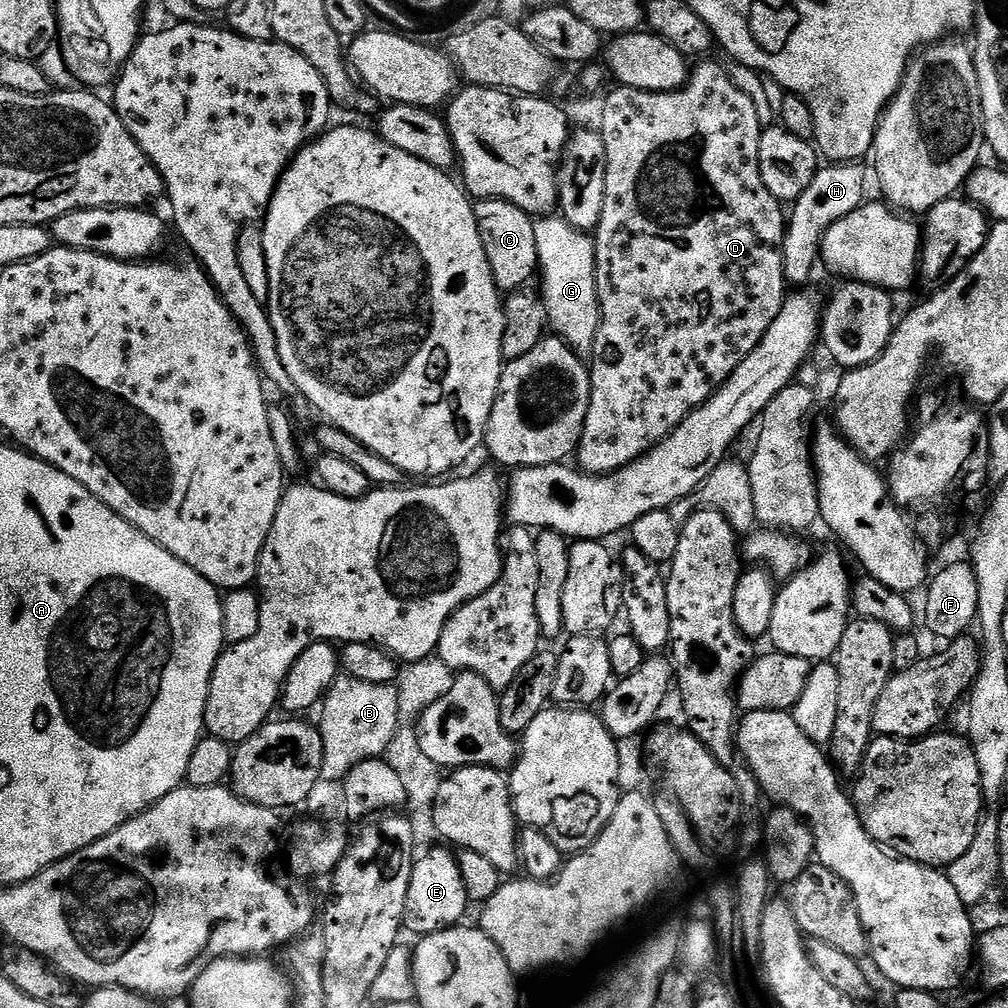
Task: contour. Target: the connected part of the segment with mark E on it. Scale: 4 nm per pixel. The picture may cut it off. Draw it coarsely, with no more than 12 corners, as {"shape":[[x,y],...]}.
{"shape":[[448,846],[413,859],[403,923],[416,934],[461,923],[470,907]]}

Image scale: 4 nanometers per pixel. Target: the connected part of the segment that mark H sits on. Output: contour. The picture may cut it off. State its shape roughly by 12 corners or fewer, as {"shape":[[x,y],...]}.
{"shape":[[855,161],[819,167],[785,227],[785,281],[803,287],[826,229],[865,203]]}

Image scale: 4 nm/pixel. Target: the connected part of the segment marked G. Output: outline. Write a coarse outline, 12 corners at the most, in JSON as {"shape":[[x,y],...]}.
{"shape":[[535,221],[551,331],[591,353],[602,319],[596,241]]}

